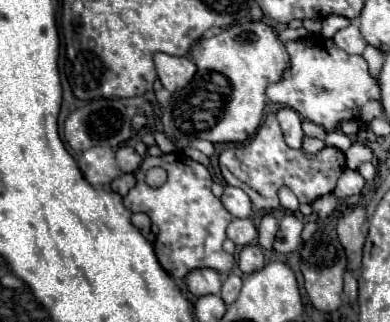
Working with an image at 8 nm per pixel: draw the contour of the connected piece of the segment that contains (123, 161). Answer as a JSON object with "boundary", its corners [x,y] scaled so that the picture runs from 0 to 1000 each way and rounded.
{"boundary":[[[331,450],[321,457],[305,457],[300,463],[300,512],[315,537],[346,537],[362,512],[362,488],[351,481],[351,469]]]}

